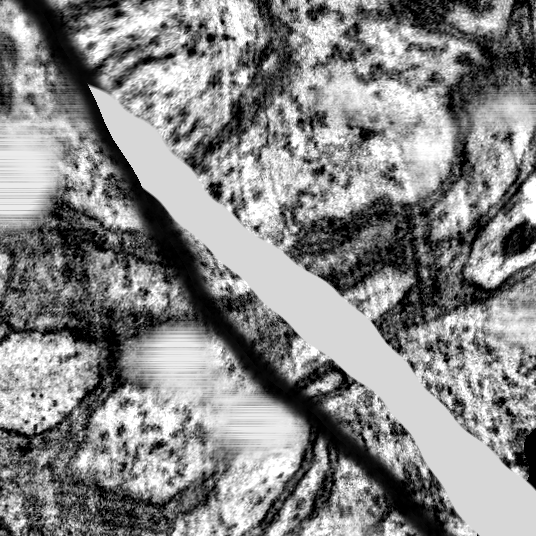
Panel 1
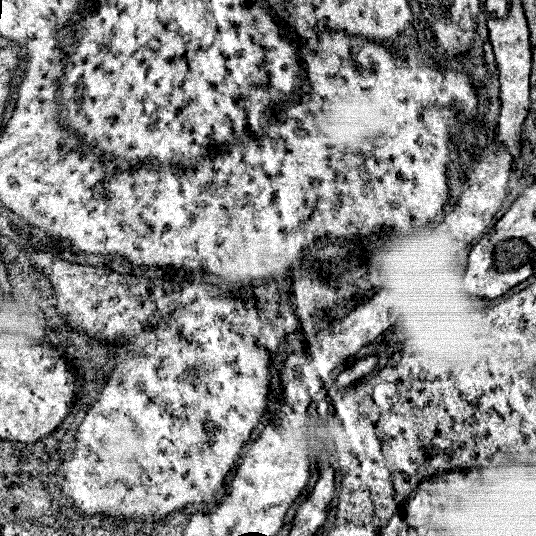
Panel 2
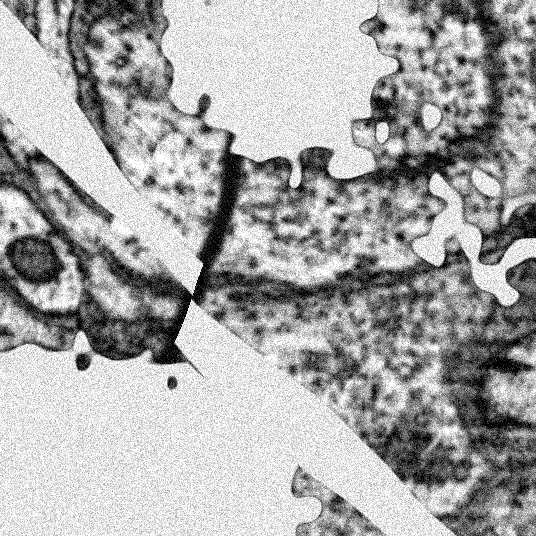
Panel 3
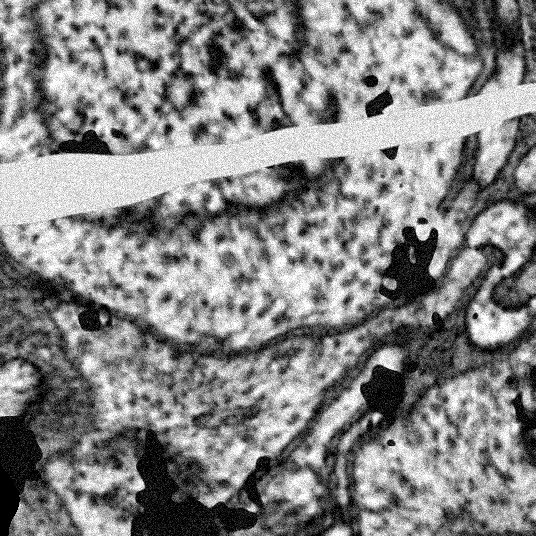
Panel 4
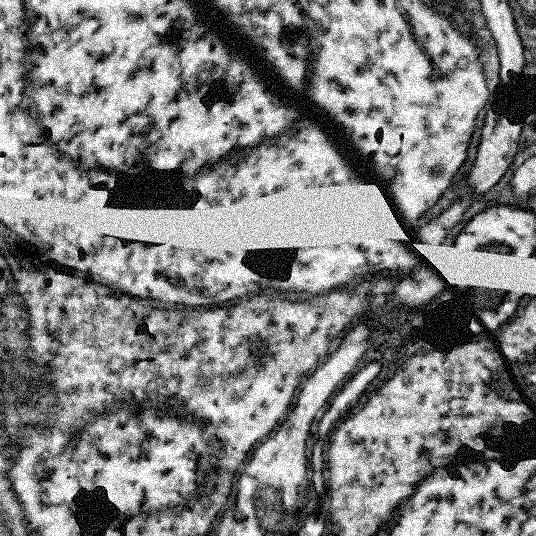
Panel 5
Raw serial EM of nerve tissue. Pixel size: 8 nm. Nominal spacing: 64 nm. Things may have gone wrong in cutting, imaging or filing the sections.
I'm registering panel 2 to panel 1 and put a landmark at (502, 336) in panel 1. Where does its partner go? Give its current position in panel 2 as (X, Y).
(512, 332)

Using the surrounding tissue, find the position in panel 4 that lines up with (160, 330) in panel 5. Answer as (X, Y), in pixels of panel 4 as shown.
(175, 371)

